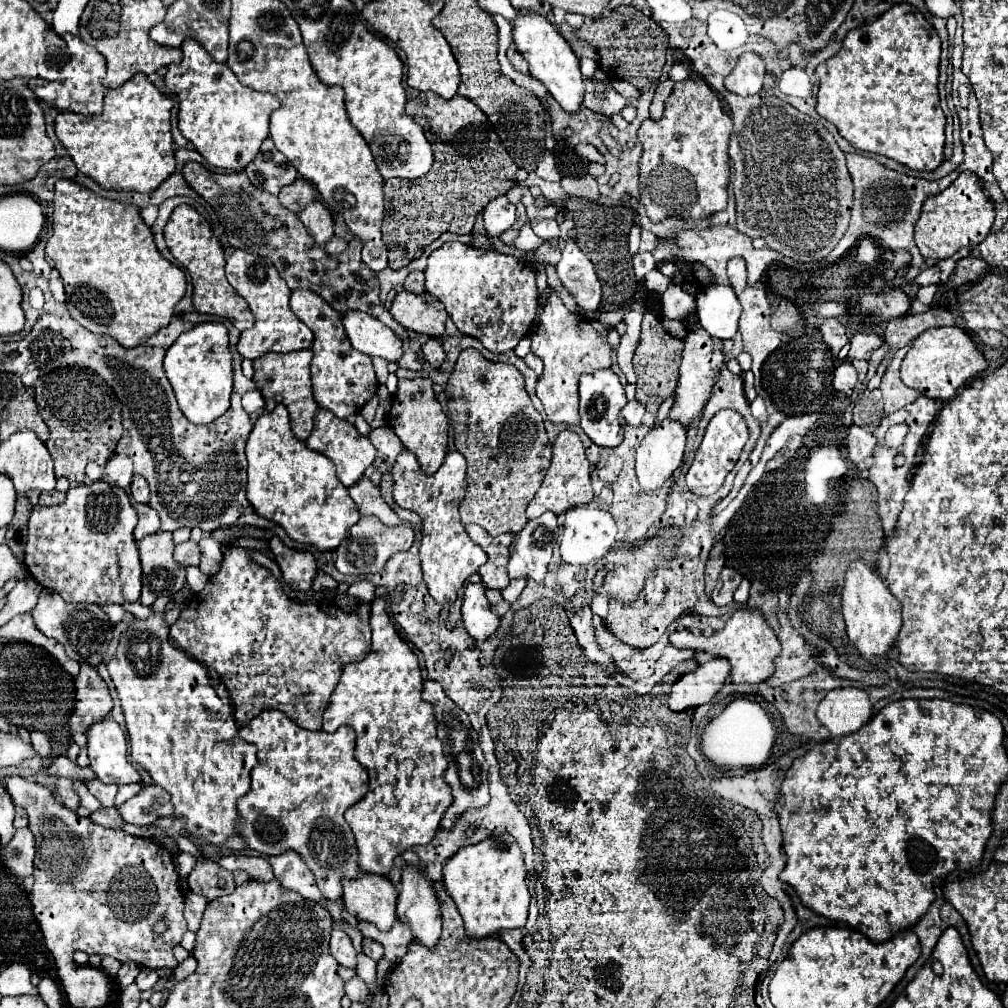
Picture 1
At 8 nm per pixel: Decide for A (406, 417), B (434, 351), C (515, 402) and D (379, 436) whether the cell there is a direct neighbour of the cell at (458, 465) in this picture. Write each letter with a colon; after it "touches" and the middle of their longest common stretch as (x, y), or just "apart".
A: touches (420, 465)
B: apart
C: touches (465, 481)
D: touches (395, 460)

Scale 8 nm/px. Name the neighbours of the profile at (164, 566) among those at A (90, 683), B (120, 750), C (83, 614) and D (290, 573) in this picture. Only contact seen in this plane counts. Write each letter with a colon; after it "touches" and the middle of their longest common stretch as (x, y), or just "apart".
A: apart
B: apart
C: apart
D: apart

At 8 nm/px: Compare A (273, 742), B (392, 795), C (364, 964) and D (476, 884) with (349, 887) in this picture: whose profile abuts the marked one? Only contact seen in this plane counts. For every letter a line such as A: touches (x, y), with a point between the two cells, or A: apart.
A: touches (348, 878)
B: touches (375, 873)
C: apart
D: apart

